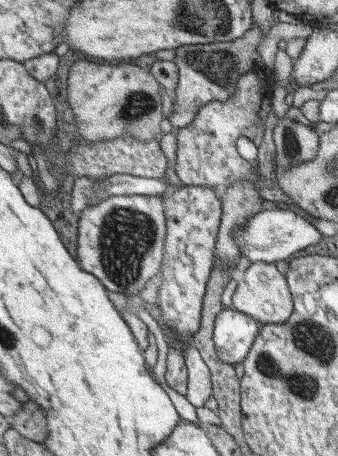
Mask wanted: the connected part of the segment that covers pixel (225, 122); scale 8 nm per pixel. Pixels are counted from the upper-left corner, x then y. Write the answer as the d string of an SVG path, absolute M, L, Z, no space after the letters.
M255 72L239 76L237 90L231 101L211 101L204 104L188 125L178 127L175 141L174 172L182 185L217 187L221 191L237 188L237 182L252 176L257 170L254 161L241 158L235 150L235 141L244 136L256 147L262 141L265 117L271 109L271 90L255 76Z

